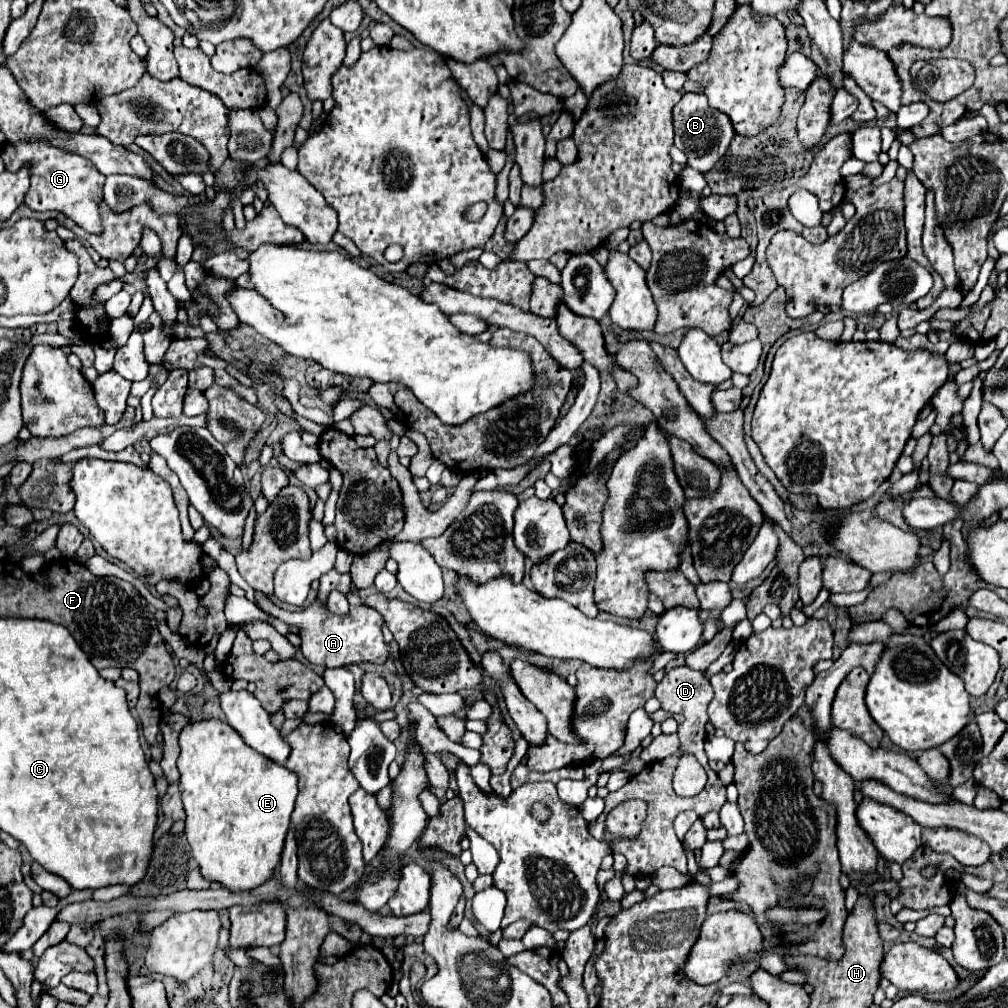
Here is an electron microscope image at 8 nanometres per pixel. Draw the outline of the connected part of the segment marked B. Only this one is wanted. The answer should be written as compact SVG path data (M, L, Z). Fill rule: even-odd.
M683 93L677 107L673 107L673 127L675 127L675 147L679 147L687 155L689 159L687 165L701 173L709 171L721 159L721 155L729 147L729 141L735 135L731 119L725 113L709 107L705 95L701 93Z

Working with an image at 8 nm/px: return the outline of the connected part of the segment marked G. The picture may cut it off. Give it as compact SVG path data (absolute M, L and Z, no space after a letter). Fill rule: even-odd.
M41 141L5 143L1 149L1 157L7 171L17 171L25 163L31 163L31 187L25 195L27 207L31 207L33 211L61 211L85 231L101 233L101 215L97 207L103 199L105 177L97 171L97 167L93 167L93 163L75 153L63 151Z

